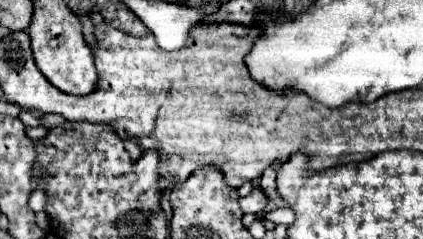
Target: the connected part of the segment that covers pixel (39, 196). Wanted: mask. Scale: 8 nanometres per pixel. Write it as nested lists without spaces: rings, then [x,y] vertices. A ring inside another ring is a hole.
[[[42,176],[38,180],[38,189],[32,192],[30,195],[30,208],[34,212],[44,211],[44,206],[46,206],[48,197],[44,191],[44,184],[46,184],[46,176]]]

